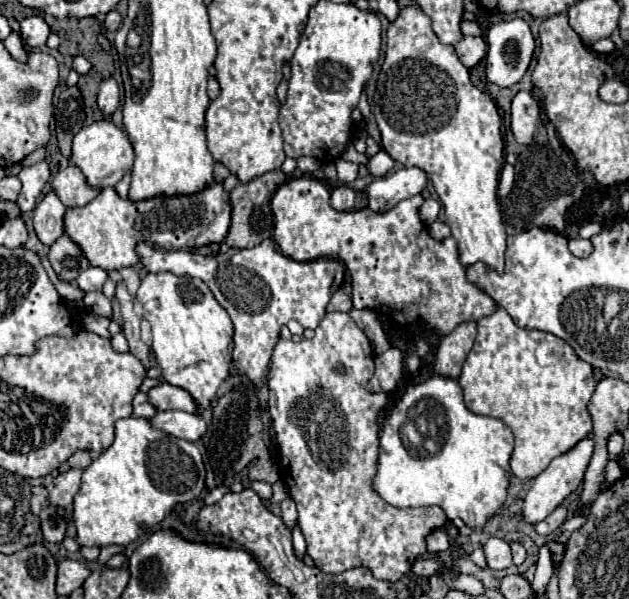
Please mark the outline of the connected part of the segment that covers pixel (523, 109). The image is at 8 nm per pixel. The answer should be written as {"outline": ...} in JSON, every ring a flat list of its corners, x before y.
{"outline":[[517,92,511,102,511,132,517,144,531,144,537,130,539,106,529,92]]}

